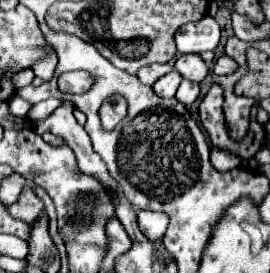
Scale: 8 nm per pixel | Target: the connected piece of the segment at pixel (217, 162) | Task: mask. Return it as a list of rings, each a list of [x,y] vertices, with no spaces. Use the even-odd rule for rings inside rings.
[[[211,148],[211,164],[213,164],[215,170],[219,170],[219,172],[227,172],[227,170],[237,168],[237,166],[241,164],[241,160],[235,158],[235,156],[231,156],[231,154],[225,154],[225,152],[221,152],[221,150]]]

